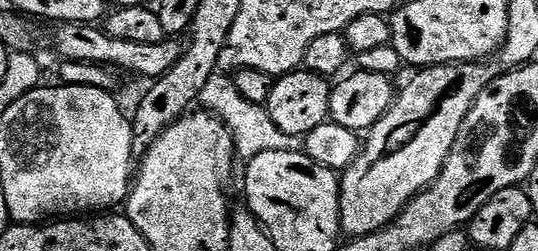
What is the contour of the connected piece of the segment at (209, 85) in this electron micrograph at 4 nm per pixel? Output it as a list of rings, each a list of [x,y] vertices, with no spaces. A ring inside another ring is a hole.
[[[220,71],[214,73],[201,89],[199,102],[205,110],[225,122],[233,135],[235,150],[241,158],[244,156],[244,159],[249,159],[263,154],[264,151],[296,150],[303,152],[305,150],[305,137],[290,136],[282,132],[280,127],[277,127],[274,120],[272,120],[265,106],[252,103],[251,100],[241,95],[229,74],[224,74]]]

